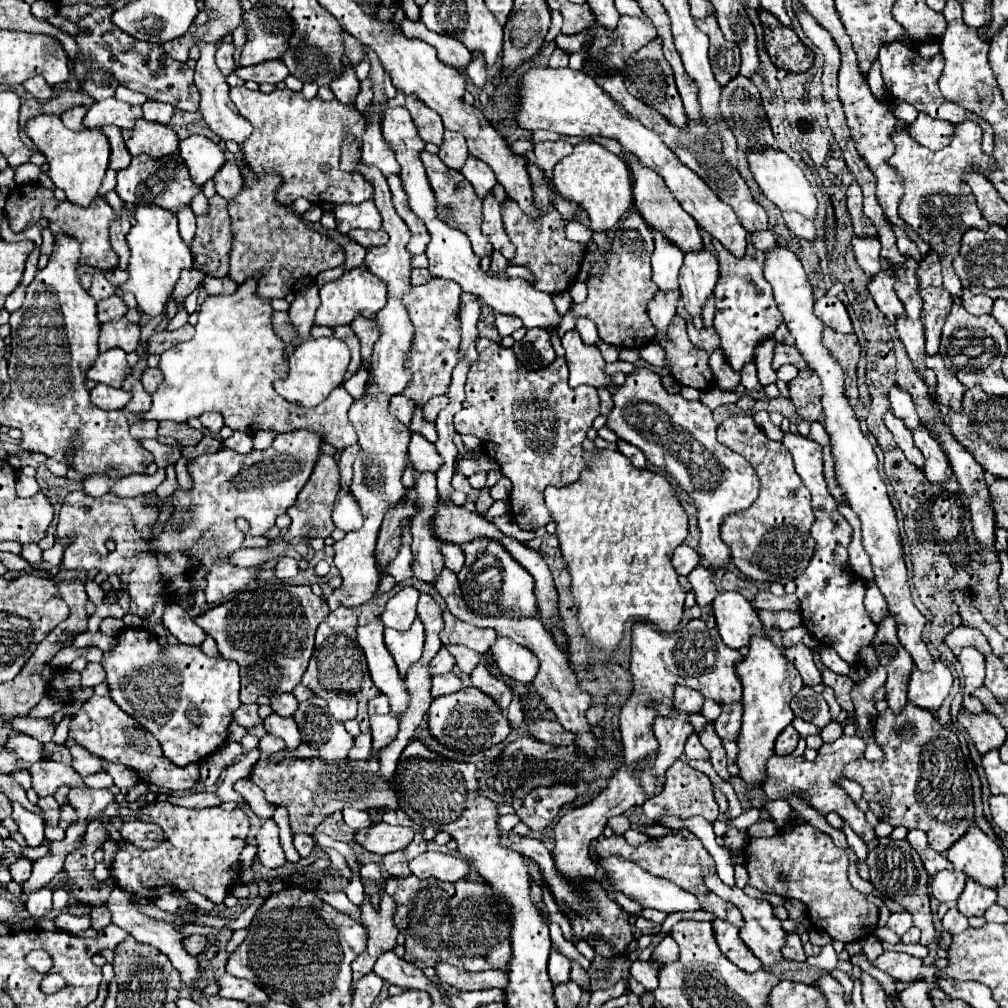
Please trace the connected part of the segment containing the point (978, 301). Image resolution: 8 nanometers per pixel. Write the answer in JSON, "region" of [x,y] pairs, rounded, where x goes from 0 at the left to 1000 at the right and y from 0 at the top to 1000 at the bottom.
{"region":[[[956,288],[956,292],[954,292],[954,304],[962,310],[962,312],[966,312],[966,313],[972,313],[972,312],[982,312],[984,310],[984,296],[980,296],[980,294],[966,294],[964,290],[960,290],[960,288]]]}

